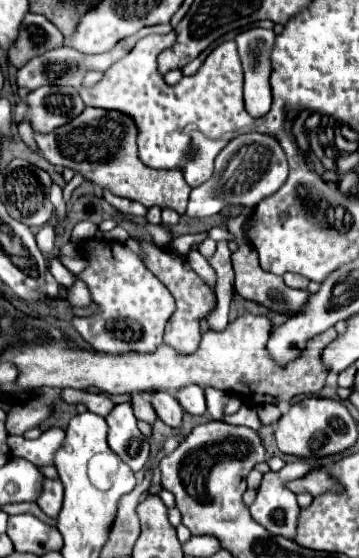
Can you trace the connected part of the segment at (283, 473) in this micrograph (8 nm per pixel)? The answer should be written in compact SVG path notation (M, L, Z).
M294 461L294 463L288 463L284 469L280 471L270 471L264 475L262 479L262 485L260 485L260 493L258 497L254 499L254 503L250 505L250 513L254 517L254 521L258 521L262 527L266 527L270 533L274 535L282 535L282 537L288 537L292 539L292 535L296 533L296 519L298 519L298 513L300 513L300 507L296 503L296 495L292 491L288 491L284 487L286 481L292 481L292 479L300 479L300 477L306 477L310 471L314 471L318 465L316 463L304 463L304 461Z

